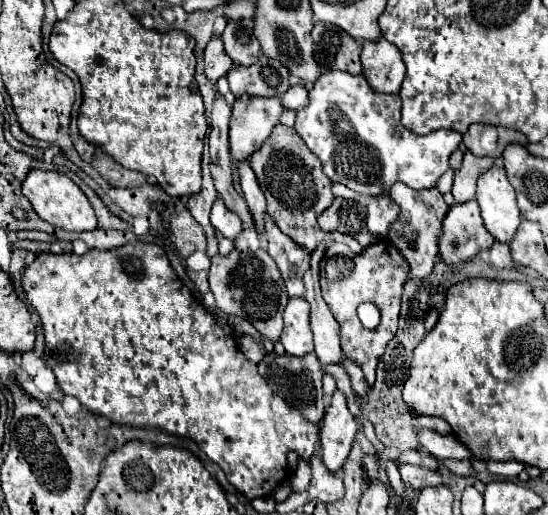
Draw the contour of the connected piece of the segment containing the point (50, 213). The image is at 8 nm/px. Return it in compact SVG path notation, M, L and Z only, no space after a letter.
M32 170L32 174L28 174L28 178L22 184L22 192L30 200L34 212L42 220L46 220L48 224L52 224L56 228L64 228L64 230L70 230L70 232L86 232L86 230L94 230L96 228L96 214L94 214L88 198L64 174Z

